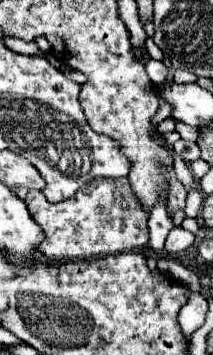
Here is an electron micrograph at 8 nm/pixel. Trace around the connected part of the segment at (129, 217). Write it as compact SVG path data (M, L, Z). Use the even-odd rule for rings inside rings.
M127 177L111 181L95 179L79 189L75 197L61 203L49 203L41 191L29 191L25 199L29 199L29 213L45 231L45 239L37 245L37 250L49 259L75 261L85 257L117 255L145 247L149 241L149 215L139 207Z

